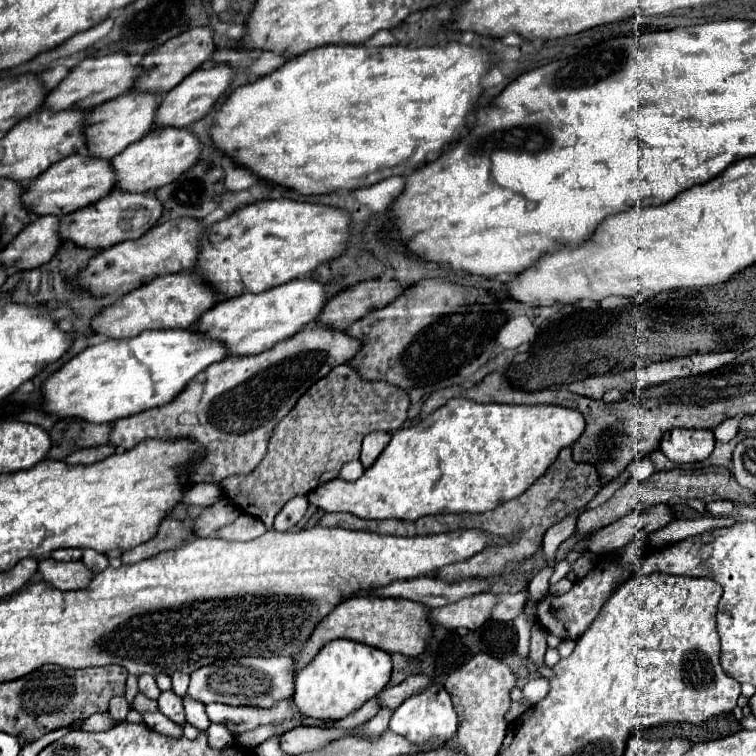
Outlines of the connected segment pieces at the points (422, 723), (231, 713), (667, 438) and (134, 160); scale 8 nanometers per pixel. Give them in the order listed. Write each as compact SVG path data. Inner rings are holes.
M432 683L420 695L412 695L406 701L402 701L398 705L398 709L392 713L390 729L398 735L404 735L408 741L412 741L416 745L424 745L432 737L442 737L442 739L450 741L458 729L458 717L456 717L456 711L452 707L452 699L448 695L448 691L444 689L444 685Z
M282 701L272 709L258 707L232 707L222 703L206 705L206 715L210 723L224 723L232 735L240 735L244 731L256 729L258 725L278 723L296 713L296 707L290 701Z
M670 429L660 439L660 451L674 463L704 461L714 449L710 429Z
M156 127L146 139L140 139L138 143L132 143L122 151L122 155L116 155L110 159L114 163L114 169L118 171L118 191L156 191L158 187L164 187L178 179L184 171L196 165L200 157L200 141L190 129L176 129L176 127Z

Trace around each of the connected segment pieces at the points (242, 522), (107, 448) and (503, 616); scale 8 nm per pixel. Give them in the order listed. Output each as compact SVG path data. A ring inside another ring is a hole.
M242 513L232 525L228 527L222 527L218 531L218 537L222 539L234 539L234 541L250 541L254 537L260 537L264 535L268 529L266 525L260 521L260 519L254 519L246 513Z
M100 445L100 447L88 447L88 449L78 449L72 455L66 457L66 463L70 465L90 465L90 463L98 463L106 457L110 457L116 451L116 447L112 445Z
M522 589L518 593L514 593L514 595L510 595L510 593L500 595L500 601L492 611L492 619L496 619L496 621L512 621L512 619L516 619L522 613L526 601L528 601L528 589Z

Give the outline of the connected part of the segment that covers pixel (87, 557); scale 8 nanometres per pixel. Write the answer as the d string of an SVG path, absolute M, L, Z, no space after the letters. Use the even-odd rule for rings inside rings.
M84 549L82 561L92 573L100 573L100 571L104 571L108 567L108 557L104 553L94 551L94 549Z

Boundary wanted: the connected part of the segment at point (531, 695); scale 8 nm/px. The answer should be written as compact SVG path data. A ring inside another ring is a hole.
M544 677L528 681L528 683L524 685L524 689L522 689L522 693L524 693L526 701L528 701L528 707L530 707L530 703L542 701L542 699L548 695L548 691L550 691L550 685Z

